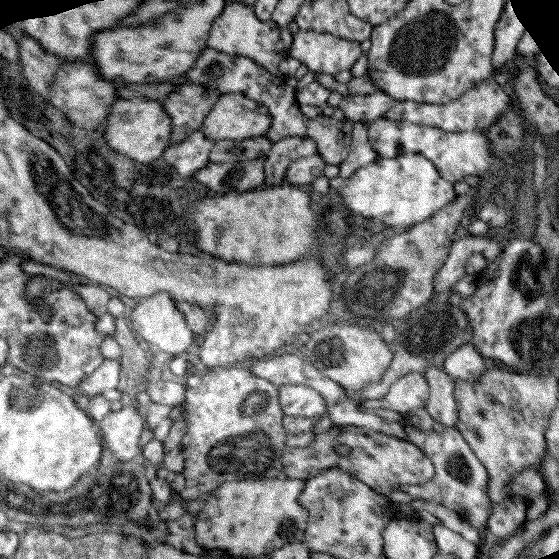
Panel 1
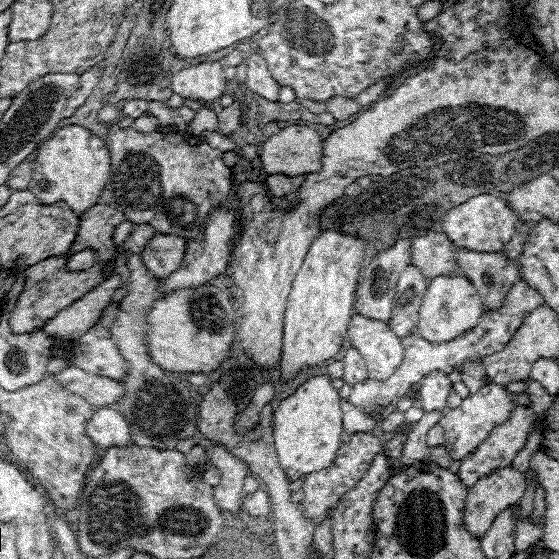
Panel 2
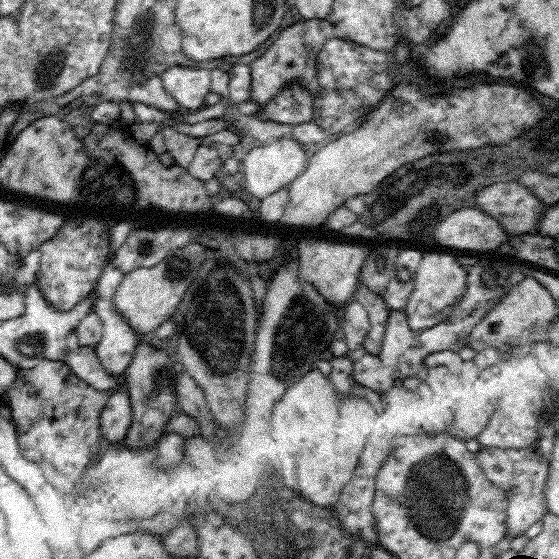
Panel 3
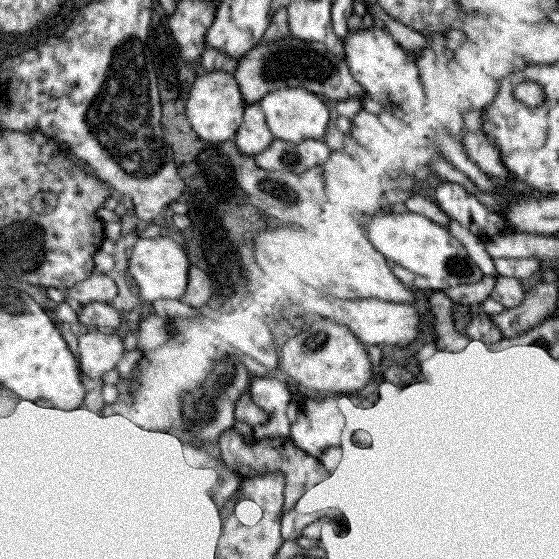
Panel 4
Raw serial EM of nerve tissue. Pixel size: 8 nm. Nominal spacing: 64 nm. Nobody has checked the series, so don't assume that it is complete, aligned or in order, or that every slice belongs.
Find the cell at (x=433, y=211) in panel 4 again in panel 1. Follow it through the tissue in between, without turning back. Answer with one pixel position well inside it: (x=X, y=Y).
(x=362, y=154)

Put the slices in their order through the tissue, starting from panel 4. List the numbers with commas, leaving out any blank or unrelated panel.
4, 2, 1, 3

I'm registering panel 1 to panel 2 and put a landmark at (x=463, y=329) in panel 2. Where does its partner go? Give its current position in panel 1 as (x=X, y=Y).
(x=253, y=96)

